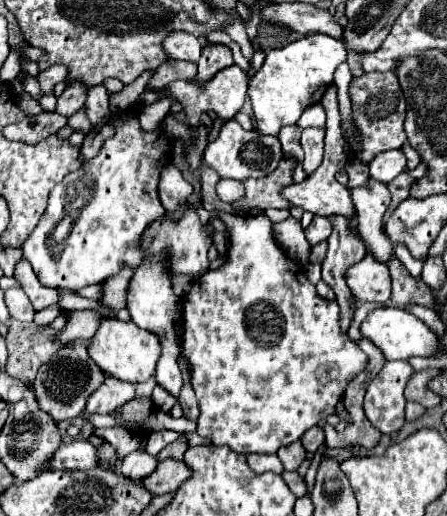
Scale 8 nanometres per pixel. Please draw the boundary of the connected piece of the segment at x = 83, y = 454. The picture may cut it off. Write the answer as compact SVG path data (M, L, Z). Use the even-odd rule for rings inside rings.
M73 440L69 444L61 444L49 462L49 468L57 470L91 470L95 466L101 466L101 460L97 448L89 440Z

